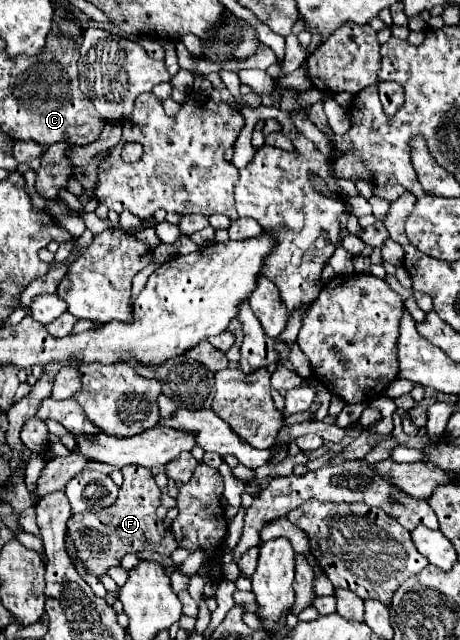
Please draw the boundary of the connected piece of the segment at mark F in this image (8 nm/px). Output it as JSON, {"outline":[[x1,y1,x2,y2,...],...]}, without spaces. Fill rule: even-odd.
{"outline":[[128,465,122,469,122,475,124,483,112,507,106,507,98,513,72,515,72,519,68,521,68,537,74,541,78,557,84,561,88,573,92,575,106,573,110,567,118,565,126,553,150,551,150,553,172,555,172,551,178,547,170,529,166,529,164,523,156,517,162,491,154,481,152,471,146,467]]}

